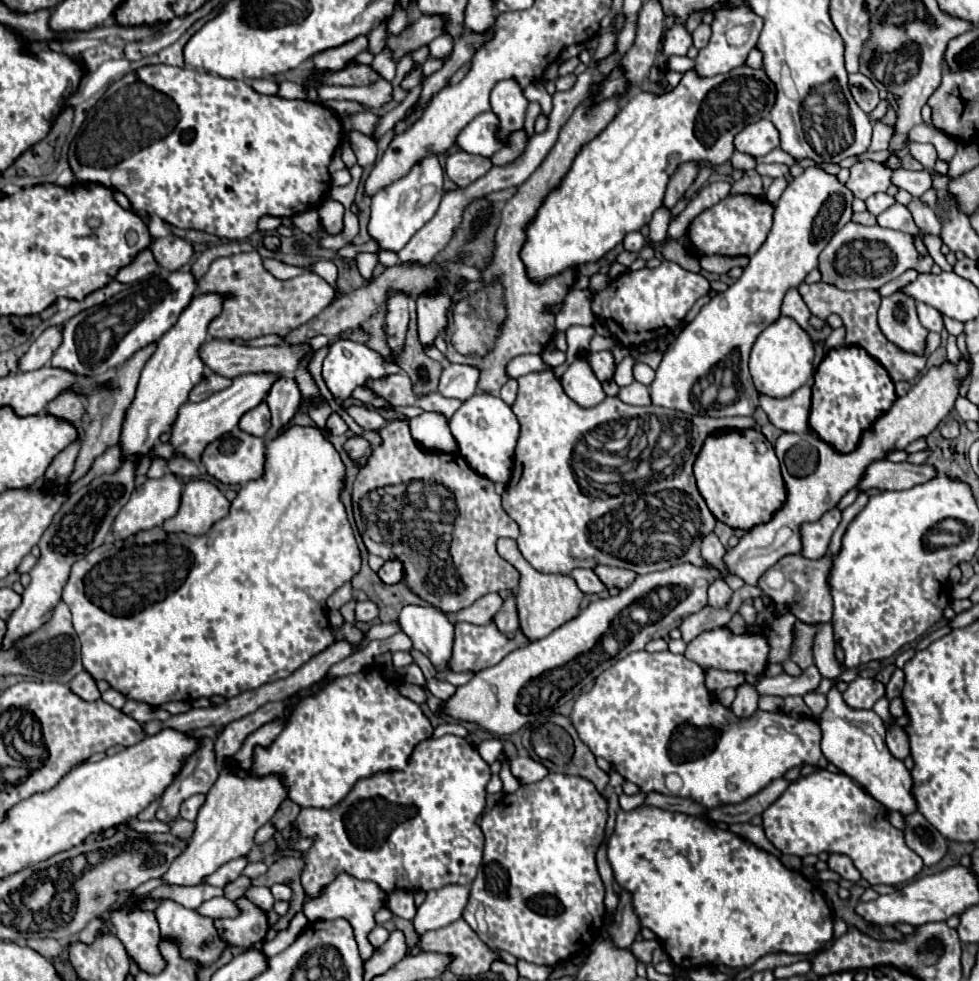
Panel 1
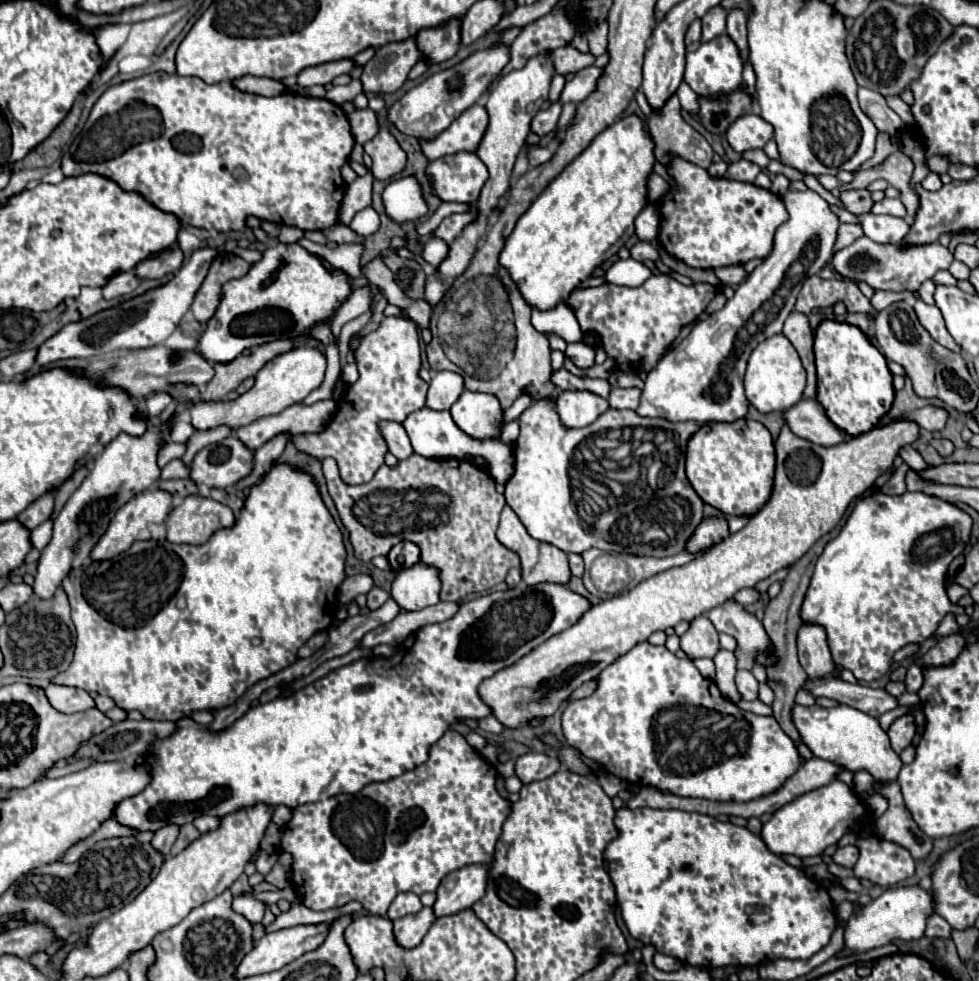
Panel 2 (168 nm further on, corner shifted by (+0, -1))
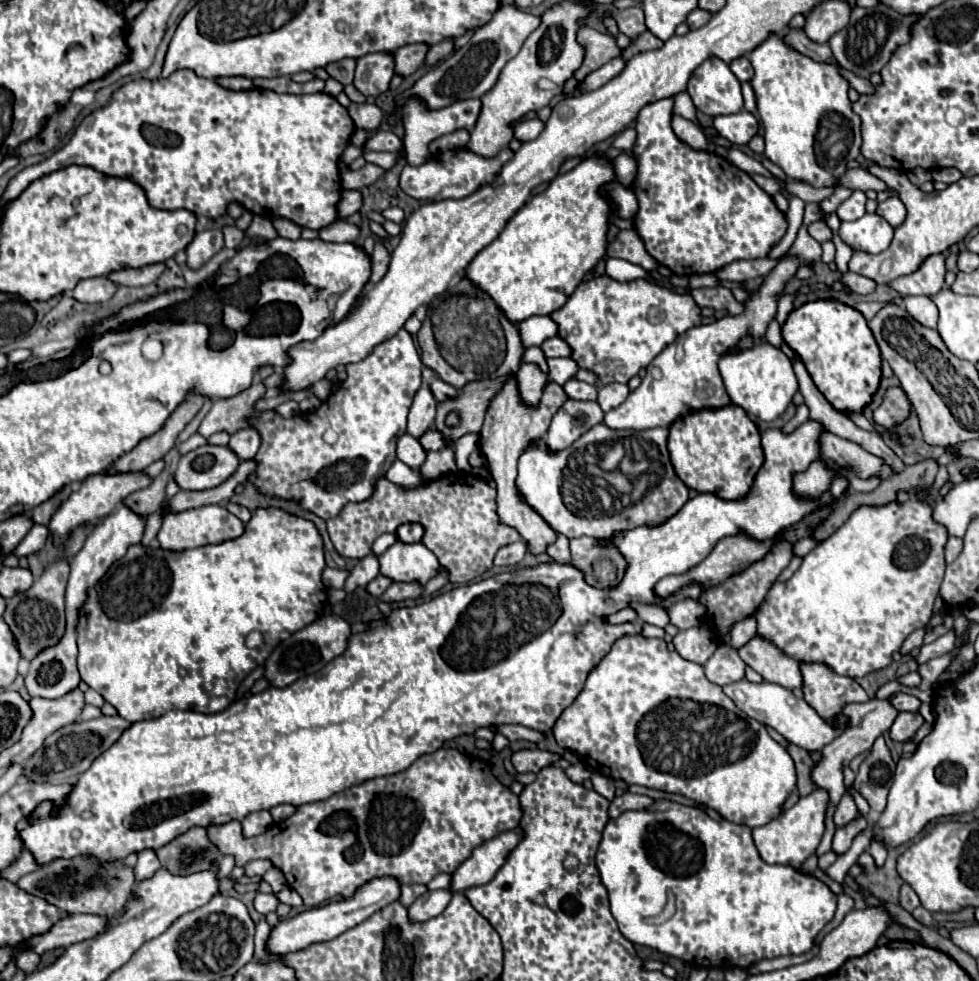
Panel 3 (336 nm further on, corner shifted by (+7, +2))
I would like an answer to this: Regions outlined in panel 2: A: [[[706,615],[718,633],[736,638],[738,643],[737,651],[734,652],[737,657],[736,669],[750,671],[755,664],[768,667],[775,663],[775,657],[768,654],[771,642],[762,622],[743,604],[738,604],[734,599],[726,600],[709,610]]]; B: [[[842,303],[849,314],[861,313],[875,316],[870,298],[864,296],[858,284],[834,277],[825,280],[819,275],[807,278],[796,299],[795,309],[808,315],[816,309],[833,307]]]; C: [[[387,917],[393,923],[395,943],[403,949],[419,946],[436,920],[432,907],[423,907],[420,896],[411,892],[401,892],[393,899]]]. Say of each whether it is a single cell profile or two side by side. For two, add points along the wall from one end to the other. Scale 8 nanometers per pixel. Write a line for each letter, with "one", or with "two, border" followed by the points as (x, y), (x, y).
A: one
B: one
C: two, border (423, 908), (414, 914), (404, 915), (392, 921)

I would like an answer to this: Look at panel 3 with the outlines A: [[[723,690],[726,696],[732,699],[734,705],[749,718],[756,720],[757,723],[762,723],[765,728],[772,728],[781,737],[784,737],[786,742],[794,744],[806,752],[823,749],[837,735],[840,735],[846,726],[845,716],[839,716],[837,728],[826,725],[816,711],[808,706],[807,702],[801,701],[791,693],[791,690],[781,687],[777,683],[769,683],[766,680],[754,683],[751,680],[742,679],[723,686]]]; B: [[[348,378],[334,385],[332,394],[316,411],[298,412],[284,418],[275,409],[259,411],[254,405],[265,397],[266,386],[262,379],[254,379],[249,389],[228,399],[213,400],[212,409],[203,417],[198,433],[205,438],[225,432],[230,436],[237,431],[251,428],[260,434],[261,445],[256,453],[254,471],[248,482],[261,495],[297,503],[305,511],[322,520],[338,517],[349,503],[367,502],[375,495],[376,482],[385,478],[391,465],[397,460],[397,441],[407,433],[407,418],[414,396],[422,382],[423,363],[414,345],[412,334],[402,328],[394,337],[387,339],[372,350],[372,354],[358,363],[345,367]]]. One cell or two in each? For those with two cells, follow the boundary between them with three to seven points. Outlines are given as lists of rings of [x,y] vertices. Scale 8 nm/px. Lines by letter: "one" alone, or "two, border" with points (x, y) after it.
A: one
B: one

